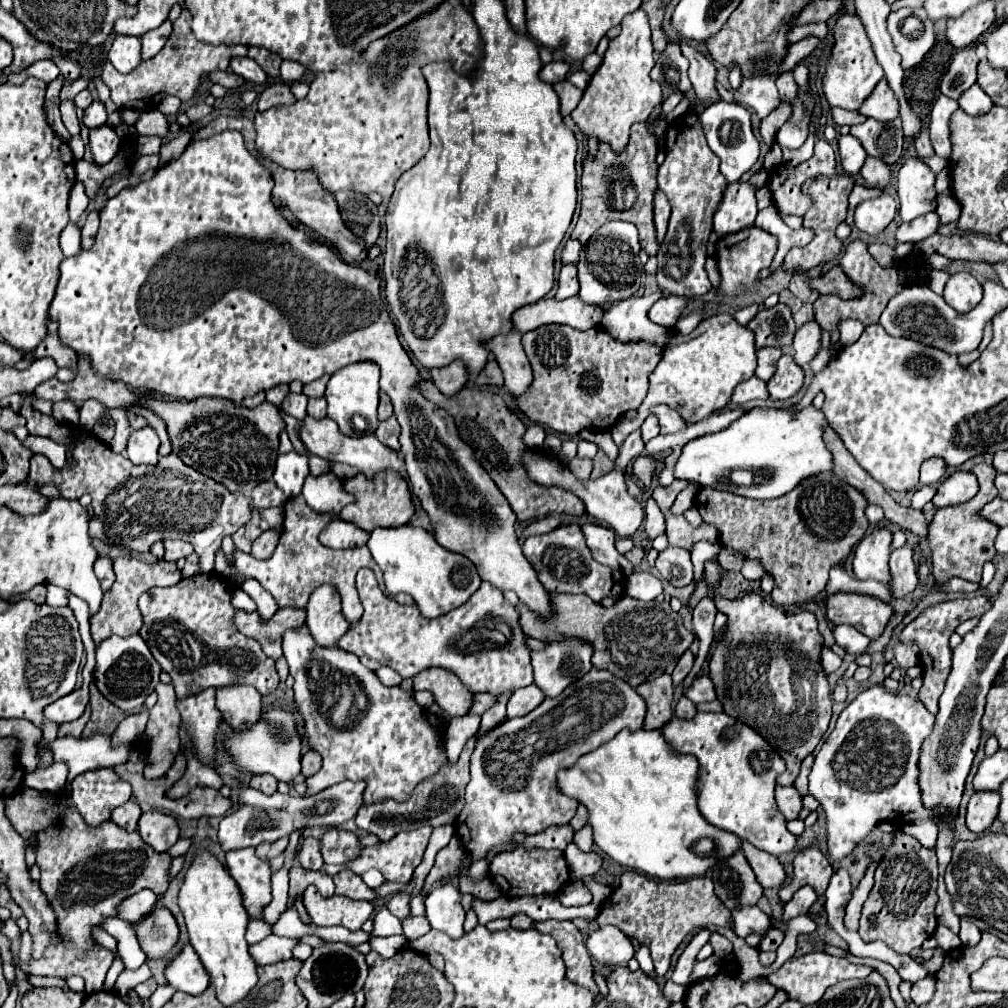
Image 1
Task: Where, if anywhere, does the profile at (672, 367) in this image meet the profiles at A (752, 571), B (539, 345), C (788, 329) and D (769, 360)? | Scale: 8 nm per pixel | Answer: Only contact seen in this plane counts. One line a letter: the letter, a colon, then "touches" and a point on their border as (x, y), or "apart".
A: apart
B: touches (649, 377)
C: touches (753, 335)
D: touches (757, 361)

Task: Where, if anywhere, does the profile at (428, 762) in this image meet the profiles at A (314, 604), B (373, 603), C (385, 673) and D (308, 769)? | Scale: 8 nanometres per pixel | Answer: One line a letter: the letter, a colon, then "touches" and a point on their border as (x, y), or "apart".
A: touches (315, 641)
B: touches (358, 658)
C: touches (382, 682)
D: touches (321, 761)

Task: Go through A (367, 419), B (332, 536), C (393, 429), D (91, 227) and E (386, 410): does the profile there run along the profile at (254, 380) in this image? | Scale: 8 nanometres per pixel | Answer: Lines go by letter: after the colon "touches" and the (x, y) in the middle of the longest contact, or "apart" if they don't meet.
A: touches (361, 361)
B: apart
C: touches (400, 431)
D: touches (96, 233)
E: touches (390, 400)

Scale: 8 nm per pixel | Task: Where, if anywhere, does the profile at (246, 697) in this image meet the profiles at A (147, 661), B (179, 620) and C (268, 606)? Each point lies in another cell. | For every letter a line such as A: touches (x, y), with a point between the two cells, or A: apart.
A: apart
B: touches (243, 684)
C: apart

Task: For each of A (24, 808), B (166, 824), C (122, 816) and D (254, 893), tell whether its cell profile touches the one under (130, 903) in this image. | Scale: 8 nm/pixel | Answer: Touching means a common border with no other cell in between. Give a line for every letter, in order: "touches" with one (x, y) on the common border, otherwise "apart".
A: touches (135, 893)
B: apart
C: apart
D: apart

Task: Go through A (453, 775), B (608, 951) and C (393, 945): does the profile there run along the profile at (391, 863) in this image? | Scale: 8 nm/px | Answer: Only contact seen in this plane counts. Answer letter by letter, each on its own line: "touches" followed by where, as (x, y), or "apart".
A: touches (410, 830)
B: apart
C: apart

